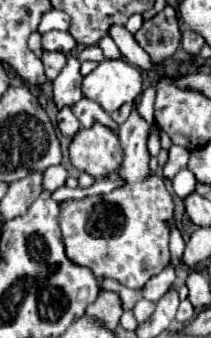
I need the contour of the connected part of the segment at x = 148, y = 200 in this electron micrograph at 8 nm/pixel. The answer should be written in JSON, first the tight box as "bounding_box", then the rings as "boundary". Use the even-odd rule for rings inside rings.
{"bounding_box":[59,110,175,290],"boundary":[[[133,110],[119,126],[117,136],[123,148],[119,178],[123,178],[125,184],[109,194],[61,202],[59,226],[65,252],[75,264],[91,268],[97,278],[107,276],[127,288],[139,290],[153,274],[159,274],[169,264],[169,236],[171,222],[175,224],[175,204],[165,188],[165,180],[149,168],[149,124]]]}

